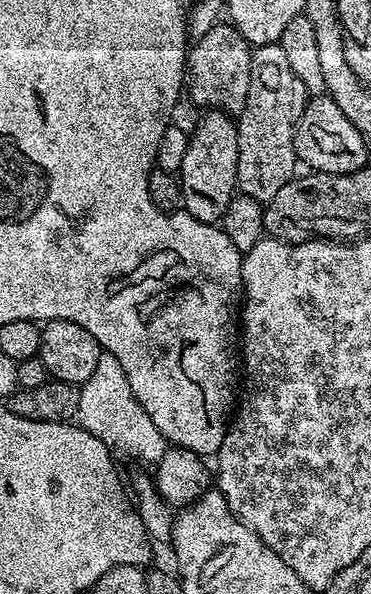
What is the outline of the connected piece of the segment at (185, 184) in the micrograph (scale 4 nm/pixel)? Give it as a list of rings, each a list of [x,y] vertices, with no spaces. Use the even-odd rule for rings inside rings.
[[[206,110],[205,115],[197,123],[197,128],[192,128],[189,137],[189,148],[183,156],[183,165],[179,172],[181,185],[181,202],[184,210],[191,217],[203,221],[207,225],[220,224],[227,213],[227,205],[231,205],[233,196],[238,194],[237,162],[239,161],[239,141],[237,140],[237,125],[232,114],[224,111]]]

